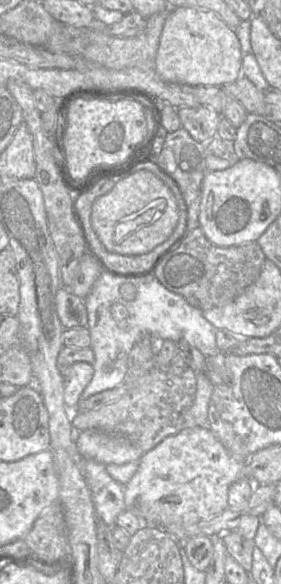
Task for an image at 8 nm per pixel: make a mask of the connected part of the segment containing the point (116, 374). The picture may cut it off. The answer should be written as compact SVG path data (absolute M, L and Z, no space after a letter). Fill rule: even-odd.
M101 273L85 298L90 348L94 353L94 373L81 400L121 385L128 372L128 356L143 334L153 333L164 340L186 342L205 357L220 353L216 344L217 329L204 318L202 310L190 305L181 295L165 288L155 276L125 279ZM123 285L133 286L135 297L126 300L120 294Z

